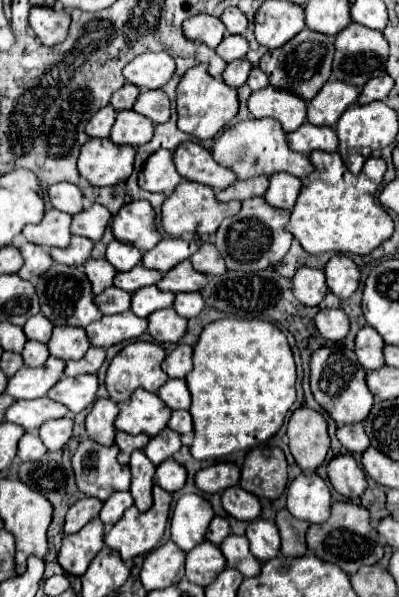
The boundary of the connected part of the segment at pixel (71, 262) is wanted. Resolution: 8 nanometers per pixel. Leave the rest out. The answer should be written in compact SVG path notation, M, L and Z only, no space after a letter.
M72 236L72 242L68 248L52 248L52 258L66 266L84 266L92 258L94 242L84 236Z

